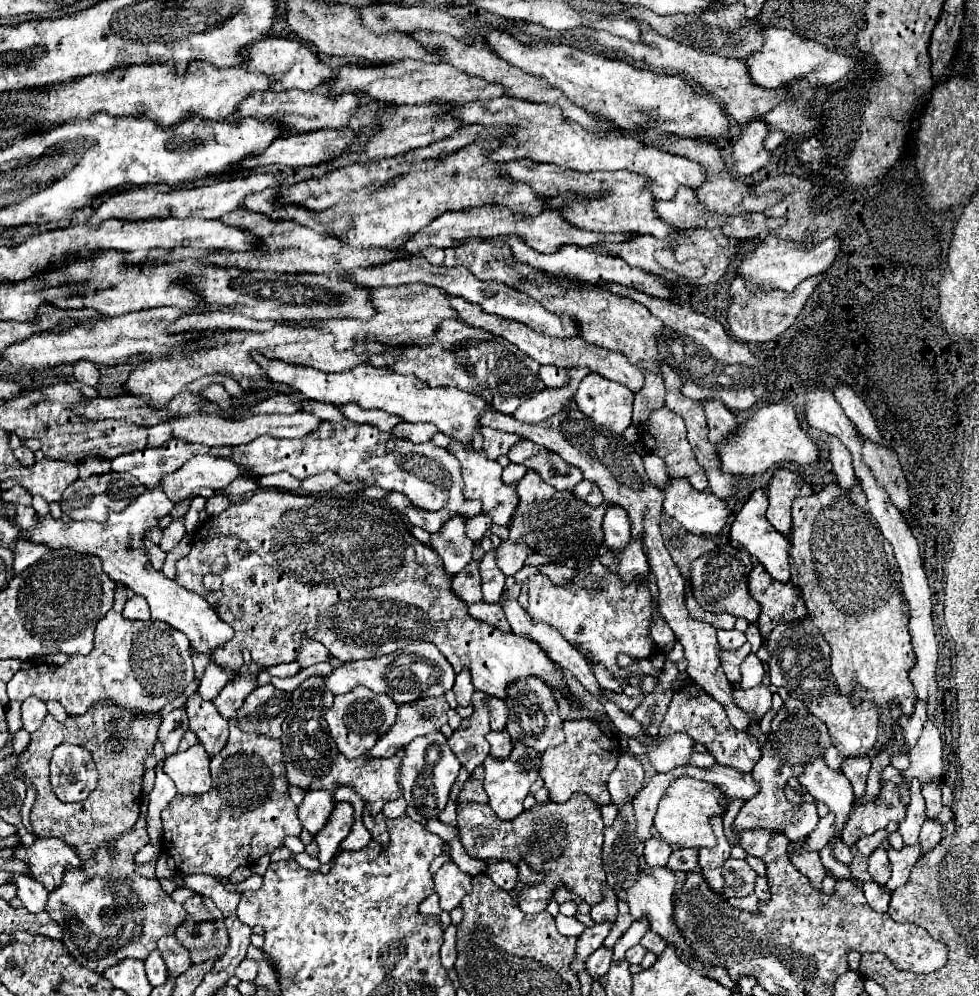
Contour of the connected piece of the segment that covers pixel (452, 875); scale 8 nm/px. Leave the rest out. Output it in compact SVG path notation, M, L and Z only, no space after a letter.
M454 861L444 863L438 873L434 875L436 893L440 897L440 907L444 911L452 911L456 905L460 905L462 897L470 893L472 877L456 867Z

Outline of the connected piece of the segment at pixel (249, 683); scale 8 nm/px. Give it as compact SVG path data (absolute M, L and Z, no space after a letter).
M238 675L238 679L232 681L230 685L226 685L226 687L218 693L218 697L212 699L212 703L216 705L216 709L218 709L218 713L220 713L222 717L230 719L230 717L236 713L236 709L240 709L242 699L246 699L248 693L250 693L254 687L256 687L254 677L250 677L250 675Z

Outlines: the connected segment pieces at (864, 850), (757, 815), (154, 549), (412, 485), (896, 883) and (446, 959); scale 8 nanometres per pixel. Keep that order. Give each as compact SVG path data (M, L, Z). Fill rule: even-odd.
M885 829L869 836L860 837L860 839L856 841L856 849L858 849L862 855L868 857L874 849L878 849L878 847L882 845L882 841L884 841L886 837L887 833Z
M788 697L776 717L770 723L770 733L766 735L764 747L762 747L762 757L752 769L754 781L760 785L760 793L752 797L750 801L744 803L740 809L736 821L734 821L734 831L744 831L744 829L770 829L784 833L790 841L800 841L808 837L819 822L816 803L800 803L794 805L786 799L786 789L788 781L792 777L800 777L804 773L804 765L812 763L818 757L824 757L826 749L832 747L826 723L822 723L818 717L810 715L808 709L800 699ZM784 821L784 823L780 823Z
M144 539L144 545L146 545L146 553L148 553L150 563L154 565L154 569L156 569L156 571L162 571L162 565L164 565L166 553L164 553L158 545L154 545L150 539Z
M348 419L340 423L328 421L324 429L320 425L318 431L308 433L298 441L262 435L246 445L212 447L209 453L234 461L236 465L244 467L254 479L278 471L288 471L296 479L306 479L310 475L332 471L344 481L358 481L368 487L382 487L384 491L404 493L412 501L412 505L424 511L446 509L466 519L482 513L480 501L464 499L460 465L458 461L454 461L454 455L446 453L446 449L434 447L432 443L416 445L412 441L394 437L392 433L382 433L372 425L360 425Z
M914 845L914 847L904 847L900 851L896 849L888 849L888 857L890 857L890 865L892 865L892 877L890 881L886 883L886 889L888 891L894 891L898 889L902 883L908 881L908 875L910 875L910 869L914 867L914 863L918 861L920 857L920 845Z
M448 925L444 929L444 945L440 949L440 959L444 969L452 969L456 961L456 925Z

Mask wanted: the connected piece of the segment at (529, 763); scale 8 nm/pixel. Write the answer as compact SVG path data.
M516 745L510 753L510 757L506 761L494 761L492 757L486 757L484 761L484 789L488 793L488 805L494 809L494 813L502 819L502 821L512 821L514 817L518 817L524 807L524 799L528 795L530 785L538 779L538 753L526 753L526 749L522 749L522 745Z

